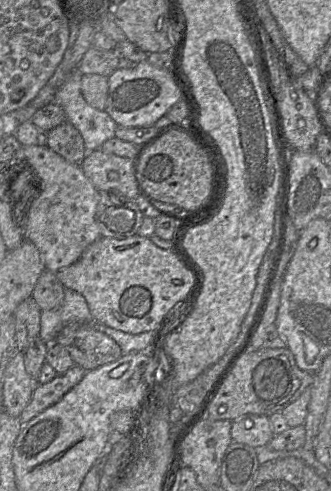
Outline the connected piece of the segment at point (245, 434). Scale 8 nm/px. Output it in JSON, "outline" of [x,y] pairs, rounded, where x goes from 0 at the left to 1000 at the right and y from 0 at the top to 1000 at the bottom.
{"outline":[[[743,843],[701,857],[701,898],[776,912],[807,906],[828,888],[810,847]]]}

